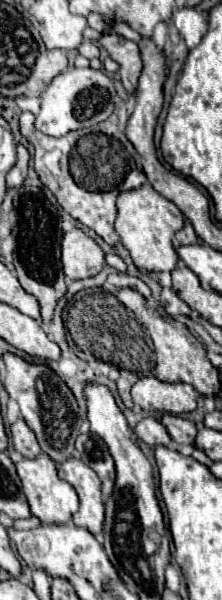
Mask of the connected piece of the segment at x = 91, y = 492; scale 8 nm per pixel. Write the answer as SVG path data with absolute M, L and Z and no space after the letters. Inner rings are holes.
M77 459L61 463L57 471L61 479L65 479L79 495L79 511L73 515L73 525L85 527L89 533L99 535L105 521L105 505L97 473Z

